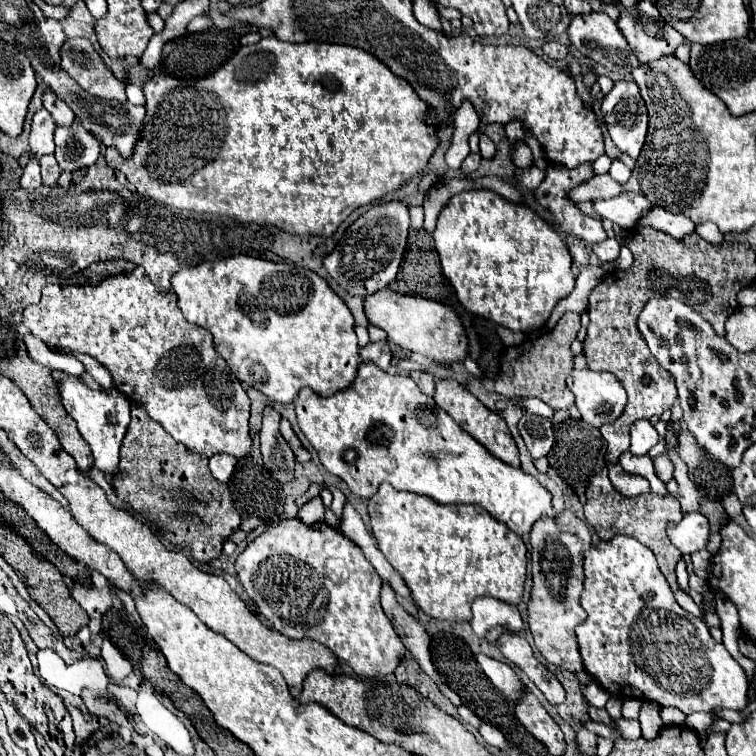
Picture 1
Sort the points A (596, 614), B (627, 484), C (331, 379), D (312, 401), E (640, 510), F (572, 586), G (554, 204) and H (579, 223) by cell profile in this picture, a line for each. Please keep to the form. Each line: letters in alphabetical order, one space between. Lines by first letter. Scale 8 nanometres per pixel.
A
B
C
D
E
F
G H

